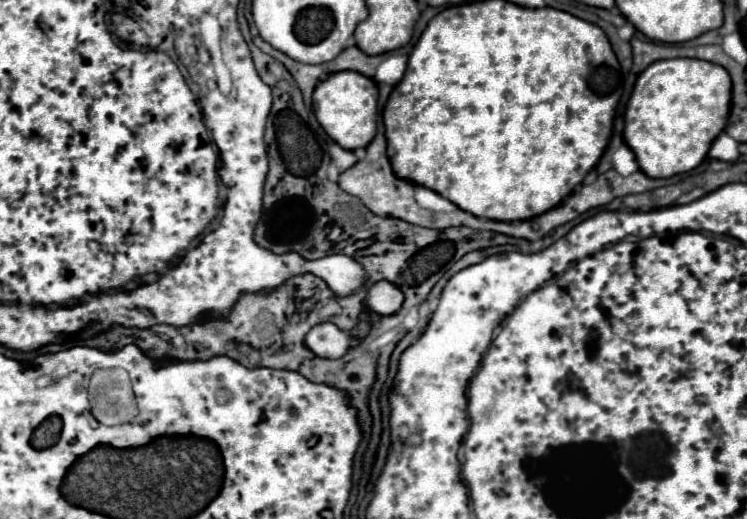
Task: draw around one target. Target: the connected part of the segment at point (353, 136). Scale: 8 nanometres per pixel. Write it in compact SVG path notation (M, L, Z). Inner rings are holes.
M339 71L321 81L313 93L315 117L325 133L343 149L367 147L377 133L377 83L357 71Z

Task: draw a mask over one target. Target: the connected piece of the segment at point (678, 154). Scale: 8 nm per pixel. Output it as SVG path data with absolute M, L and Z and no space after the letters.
M701 59L655 61L635 81L625 111L623 139L633 149L643 173L673 177L695 169L705 159L713 139L725 129L729 109L731 77L721 65Z

